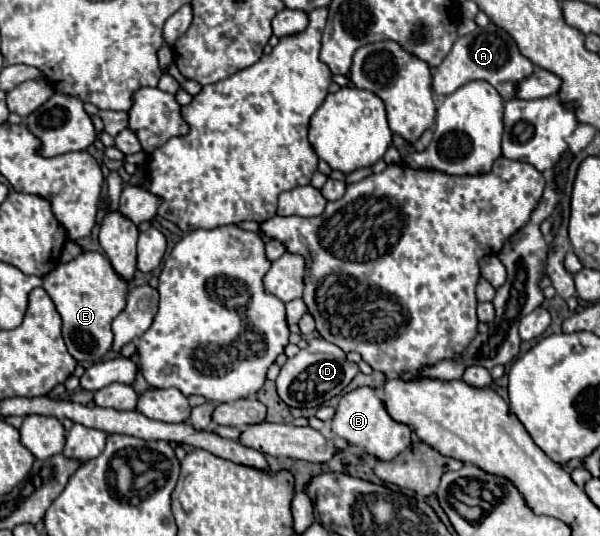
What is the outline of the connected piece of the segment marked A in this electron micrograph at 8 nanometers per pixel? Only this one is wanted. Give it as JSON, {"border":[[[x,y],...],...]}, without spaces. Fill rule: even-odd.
{"border":[[[490,23],[486,27],[478,27],[470,35],[460,37],[454,43],[452,51],[446,55],[446,59],[440,63],[438,71],[434,73],[432,87],[434,87],[434,93],[438,93],[438,95],[450,95],[458,87],[470,83],[470,81],[482,79],[482,81],[488,81],[490,85],[494,85],[504,101],[510,101],[516,97],[518,83],[528,79],[532,73],[534,73],[534,63],[528,61],[520,53],[516,41],[504,29]]]}

